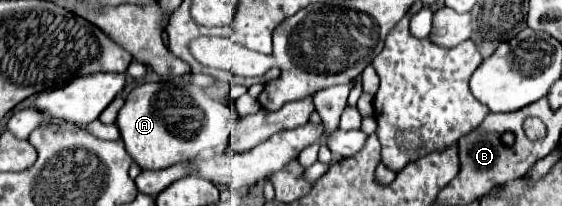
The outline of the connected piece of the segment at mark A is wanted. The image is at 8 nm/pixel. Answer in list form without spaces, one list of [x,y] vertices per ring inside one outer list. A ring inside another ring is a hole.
[[[168,80],[136,86],[118,112],[116,126],[128,154],[142,170],[162,170],[178,162],[192,160],[204,150],[222,150],[226,144],[224,138],[232,128],[232,112],[226,102],[212,100],[204,88],[192,86],[190,82],[176,84]],[[216,124],[222,124],[224,128]],[[216,132],[222,132],[222,144],[216,140]]]

